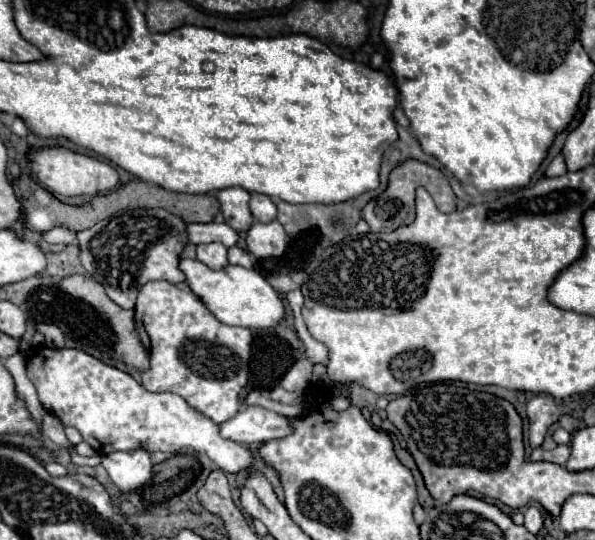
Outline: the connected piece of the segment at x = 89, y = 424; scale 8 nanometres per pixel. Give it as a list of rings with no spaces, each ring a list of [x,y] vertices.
[[[43,347],[27,363],[27,375],[33,381],[33,385],[37,387],[39,401],[43,403],[45,411],[51,411],[53,415],[57,415],[63,425],[75,427],[83,435],[83,441],[87,441],[99,455],[107,455],[111,451],[135,451],[135,449],[143,447],[151,453],[153,451],[205,453],[225,473],[249,471],[253,465],[253,453],[245,445],[223,439],[219,435],[219,425],[215,421],[211,421],[209,417],[205,417],[201,411],[193,409],[183,397],[179,397],[175,393],[149,393],[131,375],[127,375],[115,367],[109,367],[83,351]]]

